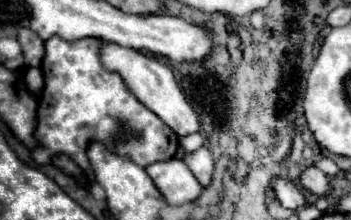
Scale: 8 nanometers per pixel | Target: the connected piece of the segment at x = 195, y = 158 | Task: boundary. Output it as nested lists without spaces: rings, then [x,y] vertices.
[[[202,146],[196,152],[186,152],[182,160],[186,162],[186,166],[192,170],[192,174],[196,176],[196,180],[202,186],[208,186],[210,184],[212,174],[214,174],[214,160],[212,160],[210,150],[206,146]]]

